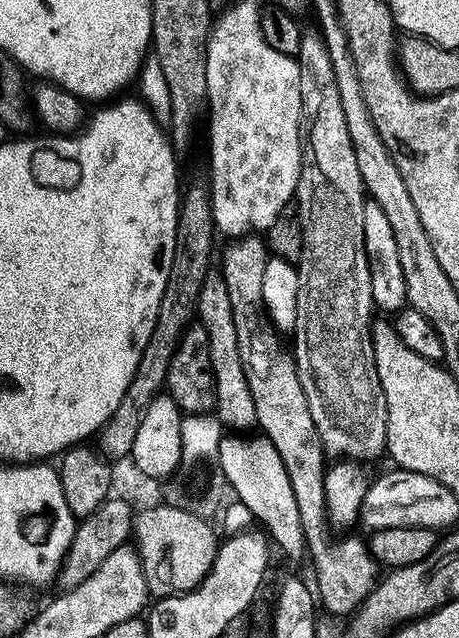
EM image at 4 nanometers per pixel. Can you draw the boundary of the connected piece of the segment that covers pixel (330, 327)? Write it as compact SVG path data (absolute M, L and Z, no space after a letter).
M318 30L301 33L299 52L296 55L300 66L300 102L302 103L302 169L298 179L298 190L296 193L296 215L302 220L304 230L304 250L296 261L298 270L298 297L296 298L296 326L292 333L292 355L294 365L298 367L300 386L304 386L304 398L308 398L308 406L312 410L312 422L316 422L318 433L322 439L322 450L330 458L345 458L355 462L367 462L374 460L378 455L386 452L386 412L384 390L381 389L380 378L377 377L376 366L373 360L373 346L371 344L372 330L370 330L370 319L376 315L374 299L372 298L372 278L368 258L364 250L364 206L368 199L363 189L360 169L356 164L356 154L353 152L353 144L348 136L348 125L344 118L343 107L340 104L340 93L336 88L335 71L332 70L332 61L328 56L328 46L322 40L322 34Z

